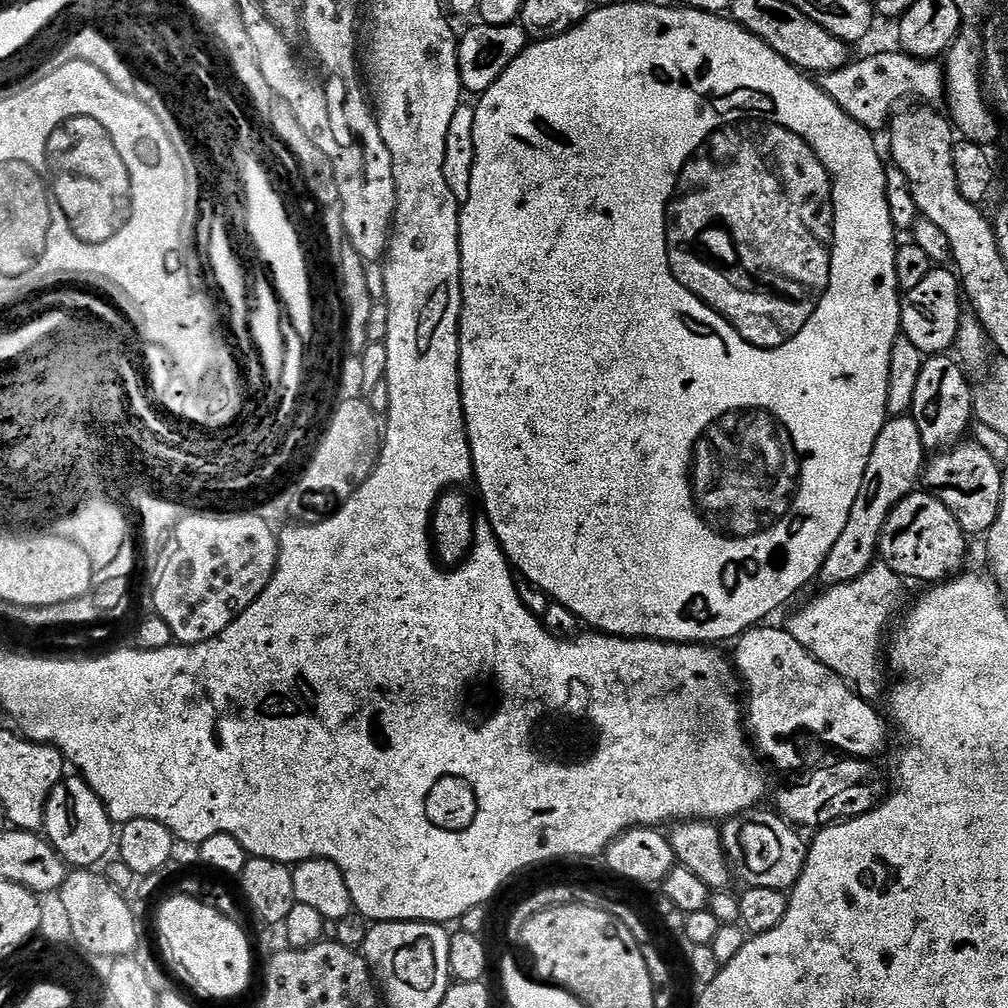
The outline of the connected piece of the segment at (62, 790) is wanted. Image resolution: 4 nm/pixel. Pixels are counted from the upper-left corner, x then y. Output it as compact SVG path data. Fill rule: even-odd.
M76 774L65 775L60 784L54 786L46 806L42 832L65 865L76 870L95 869L114 848L114 825L104 804L91 786Z

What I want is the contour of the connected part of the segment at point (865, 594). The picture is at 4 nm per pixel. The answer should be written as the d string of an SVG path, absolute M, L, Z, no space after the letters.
M873 562L858 578L825 587L821 596L814 597L801 612L789 618L786 631L822 666L834 670L862 699L879 701L879 696L886 692L882 653L886 648L888 623L895 621L901 611L904 587L905 581L890 566Z

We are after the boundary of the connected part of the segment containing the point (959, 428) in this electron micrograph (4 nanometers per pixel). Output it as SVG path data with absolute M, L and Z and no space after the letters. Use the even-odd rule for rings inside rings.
M948 354L929 355L924 361L918 386L914 390L910 415L918 426L918 434L922 434L925 449L928 450L947 450L953 444L961 443L974 420L974 388L973 385L968 385L969 373L950 357Z

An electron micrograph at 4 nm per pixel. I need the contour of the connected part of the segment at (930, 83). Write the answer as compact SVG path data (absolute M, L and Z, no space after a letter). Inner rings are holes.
M903 50L895 51L880 52L865 60L853 59L844 68L823 73L818 83L851 120L869 130L877 130L883 124L885 127L893 113L903 105L900 104L903 100L935 105L935 100L944 96L943 67L931 59L909 56Z

